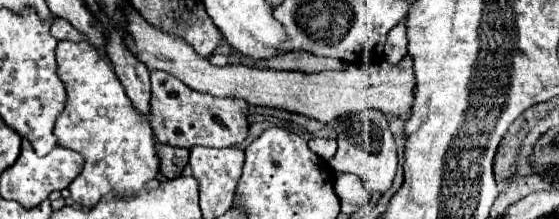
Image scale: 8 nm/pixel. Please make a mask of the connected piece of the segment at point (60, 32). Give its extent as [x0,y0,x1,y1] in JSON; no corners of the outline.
[50,19,86,41]

